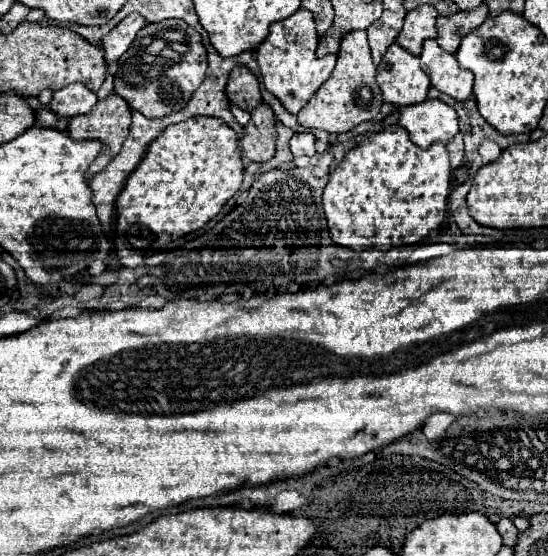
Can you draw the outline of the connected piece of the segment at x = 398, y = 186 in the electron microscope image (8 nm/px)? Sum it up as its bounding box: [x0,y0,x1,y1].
[324,126,450,250]

